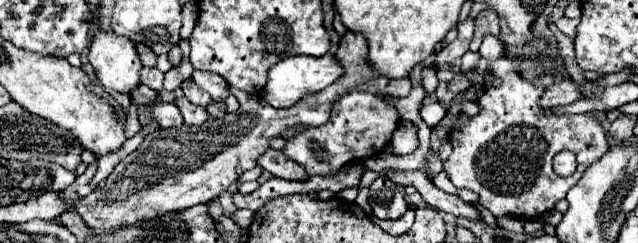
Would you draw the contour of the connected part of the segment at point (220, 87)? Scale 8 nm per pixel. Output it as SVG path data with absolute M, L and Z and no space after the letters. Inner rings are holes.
M193 70L193 80L211 94L213 100L223 100L229 96L229 84L215 72L203 72L203 70Z

